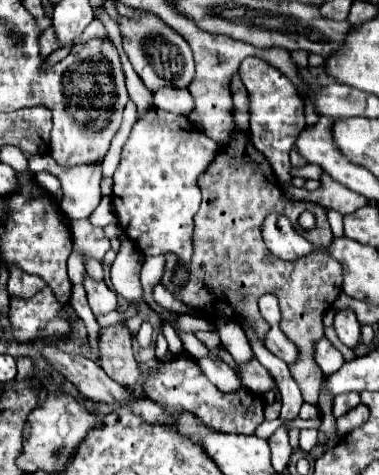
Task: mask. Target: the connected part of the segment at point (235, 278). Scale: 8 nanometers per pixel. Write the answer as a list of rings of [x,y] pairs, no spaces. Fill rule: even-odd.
[[[239,74],[233,76],[231,84],[233,92],[233,104],[235,104],[235,134],[233,142],[225,146],[209,168],[219,170],[219,210],[215,212],[215,202],[203,202],[203,208],[195,216],[195,236],[193,236],[193,258],[189,262],[189,280],[183,286],[173,284],[173,272],[179,266],[179,260],[173,258],[173,254],[167,254],[167,266],[161,284],[175,292],[177,298],[183,302],[199,308],[205,312],[207,318],[213,316],[239,316],[245,318],[259,338],[263,338],[269,332],[267,320],[259,314],[257,300],[271,292],[279,298],[281,308],[281,330],[283,334],[299,348],[297,364],[291,368],[293,378],[301,388],[303,400],[309,404],[317,402],[319,388],[321,388],[321,372],[313,358],[313,344],[323,336],[323,314],[333,306],[333,302],[341,294],[343,286],[343,272],[341,264],[329,256],[327,244],[331,244],[331,226],[327,222],[327,210],[311,204],[311,202],[289,202],[285,194],[281,192],[277,178],[271,170],[269,160],[257,152],[257,148],[251,144],[247,128],[249,128],[249,116],[247,116],[247,90],[239,78]],[[303,210],[311,210],[315,214],[315,228],[305,230],[299,226],[299,214]],[[281,212],[285,214],[297,232],[301,232],[309,242],[315,244],[315,252],[311,252],[297,262],[283,262],[275,260],[271,252],[267,250],[263,238],[261,238],[261,224],[267,214]]]

